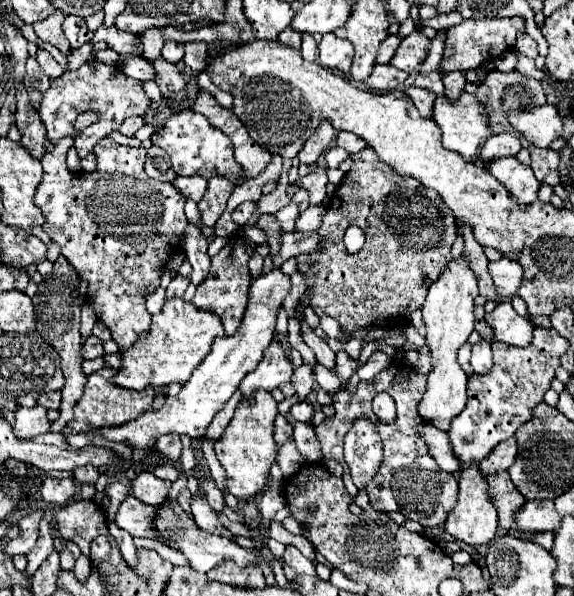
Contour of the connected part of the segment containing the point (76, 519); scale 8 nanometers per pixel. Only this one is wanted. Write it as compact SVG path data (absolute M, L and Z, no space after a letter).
M74 501L72 505L66 505L66 507L58 509L56 511L56 523L58 523L60 537L64 537L66 541L76 543L82 549L84 555L90 553L90 543L92 543L94 537L106 535L110 539L106 517L104 517L104 509L98 503L94 503L94 501Z

